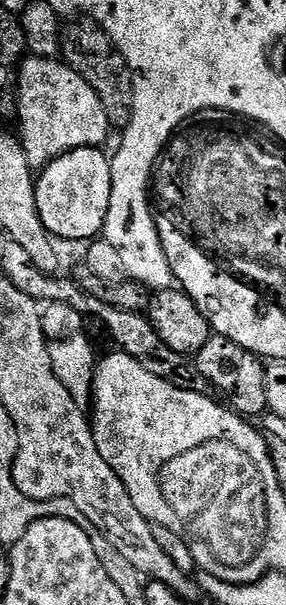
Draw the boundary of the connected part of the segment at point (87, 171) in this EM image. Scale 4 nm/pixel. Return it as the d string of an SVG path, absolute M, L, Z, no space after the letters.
M79 148L50 161L35 177L37 210L50 236L95 240L104 231L110 210L111 164L100 148Z

